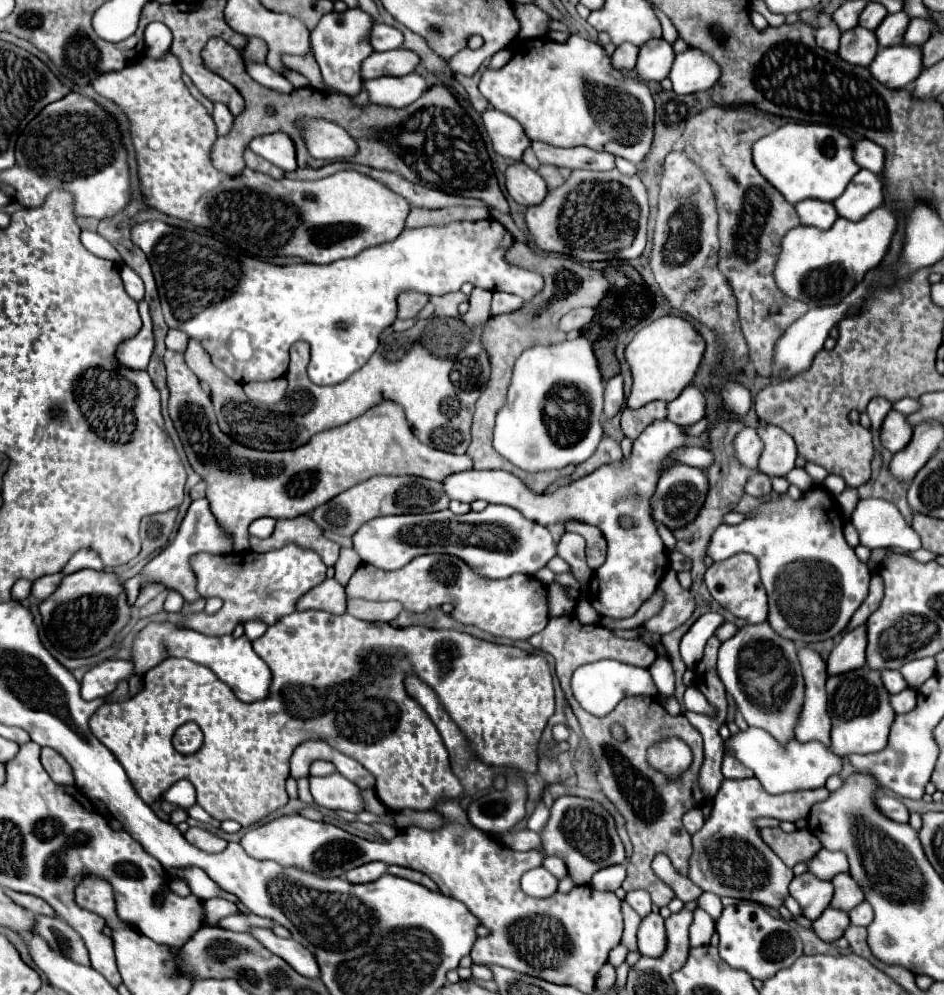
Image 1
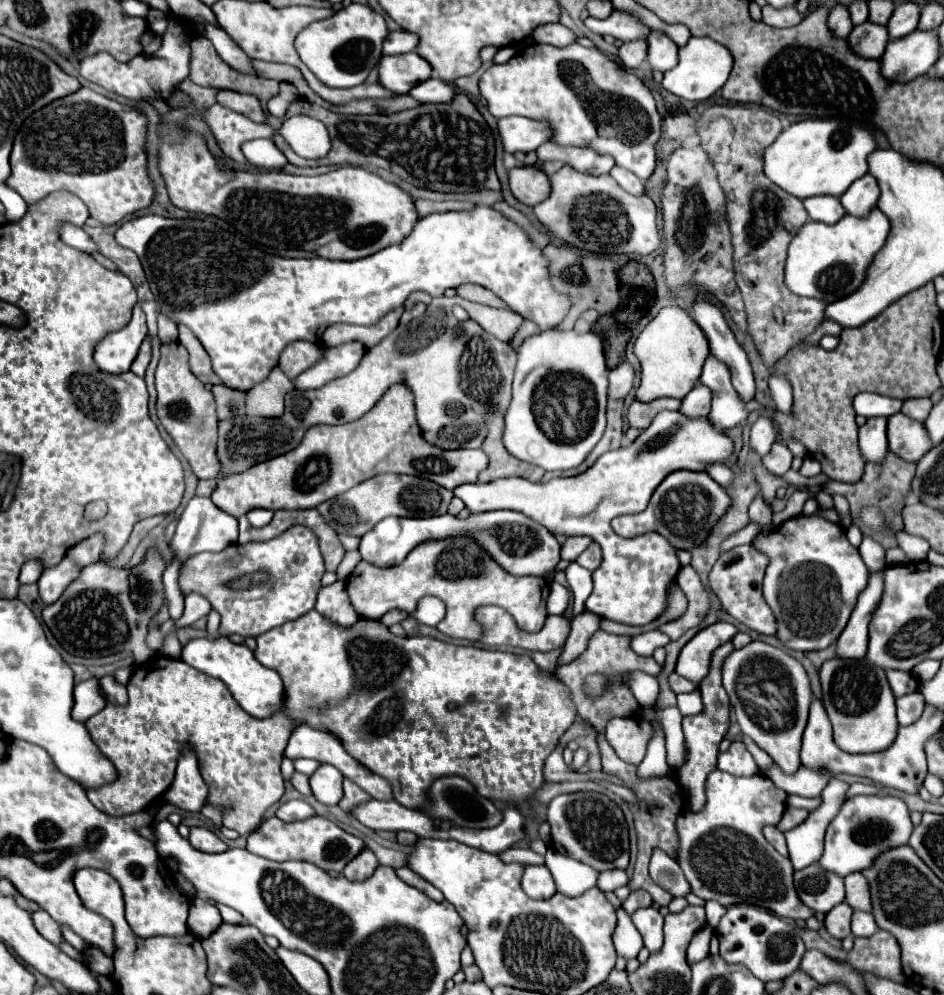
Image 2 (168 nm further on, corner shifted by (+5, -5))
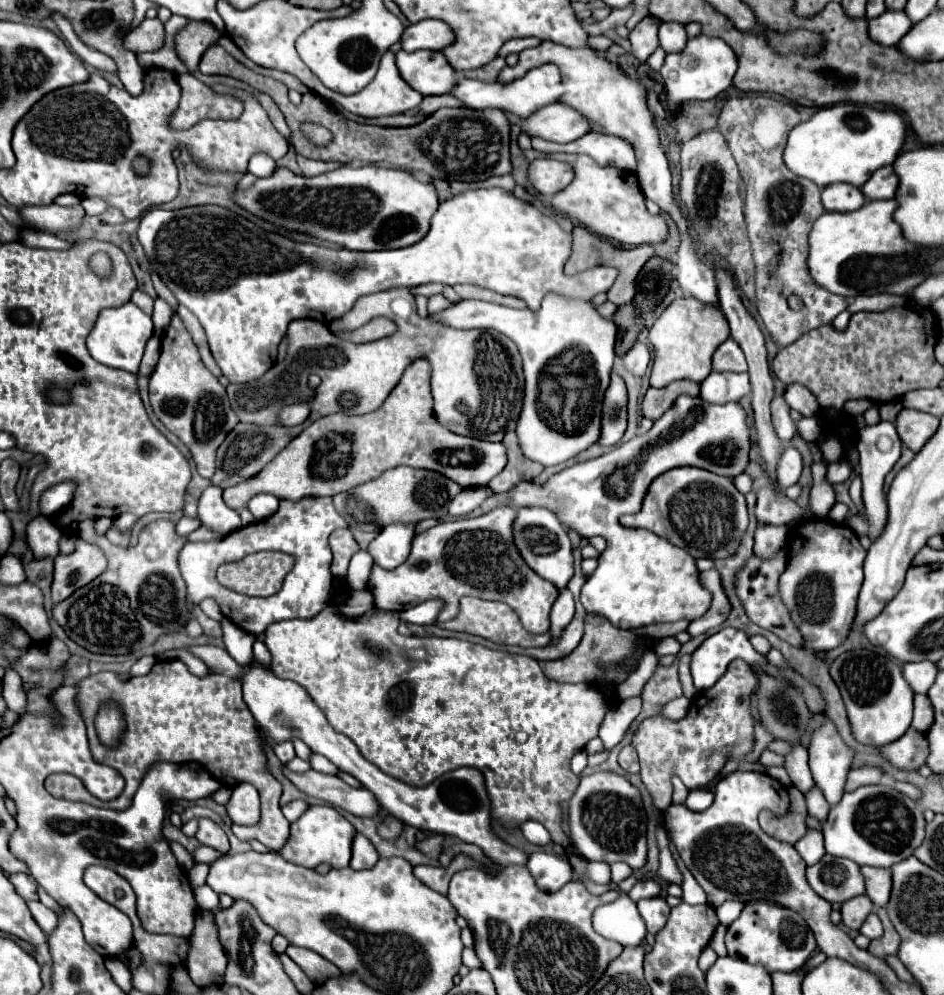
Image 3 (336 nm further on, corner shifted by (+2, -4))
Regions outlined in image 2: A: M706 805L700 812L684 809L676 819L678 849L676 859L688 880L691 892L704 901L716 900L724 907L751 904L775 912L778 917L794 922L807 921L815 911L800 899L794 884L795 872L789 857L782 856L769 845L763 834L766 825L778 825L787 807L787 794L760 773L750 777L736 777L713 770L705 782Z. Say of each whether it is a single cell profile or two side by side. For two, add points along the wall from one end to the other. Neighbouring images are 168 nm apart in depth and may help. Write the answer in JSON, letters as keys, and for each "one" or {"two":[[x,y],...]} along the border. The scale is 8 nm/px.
{"A":"one"}

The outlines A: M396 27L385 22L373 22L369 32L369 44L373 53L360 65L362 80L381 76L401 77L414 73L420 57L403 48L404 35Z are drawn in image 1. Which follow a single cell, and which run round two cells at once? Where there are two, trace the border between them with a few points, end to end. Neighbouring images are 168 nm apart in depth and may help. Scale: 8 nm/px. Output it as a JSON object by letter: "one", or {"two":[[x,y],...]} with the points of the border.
{"A":{"two":[[401,46],[390,50],[373,52]]}}

